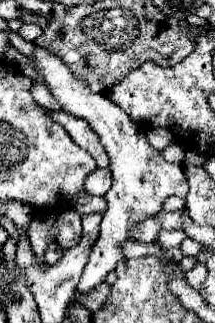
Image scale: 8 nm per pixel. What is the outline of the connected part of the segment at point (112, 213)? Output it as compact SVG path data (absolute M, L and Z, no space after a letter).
M35 44L35 50L31 54L31 62L33 62L33 68L43 76L43 84L47 86L51 96L59 102L59 106L67 114L73 114L73 116L89 122L89 126L95 130L101 144L105 146L105 152L107 152L109 162L111 162L109 170L113 174L113 186L105 196L109 206L107 206L107 212L103 216L101 230L99 230L99 236L93 244L89 262L87 262L83 276L81 276L81 282L77 286L77 292L89 292L91 288L101 284L111 270L115 270L115 264L123 258L121 244L125 240L129 240L135 224L143 222L145 218L155 216L161 210L163 200L167 196L179 196L179 198L187 196L187 178L185 178L183 168L179 164L165 162L161 152L157 152L149 146L143 126L133 122L127 116L127 112L121 106L117 106L115 102L111 102L107 96L93 94L89 90L87 82L77 78L61 62L61 58L57 58L55 54L51 54L45 48Z

